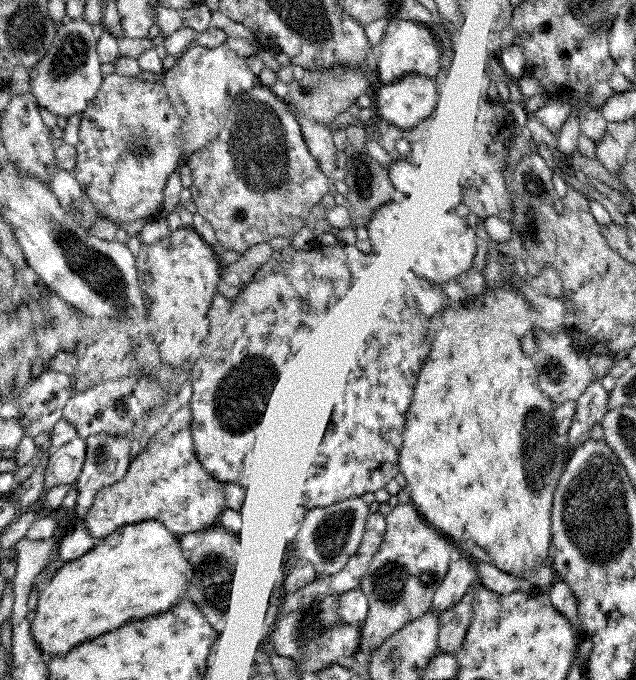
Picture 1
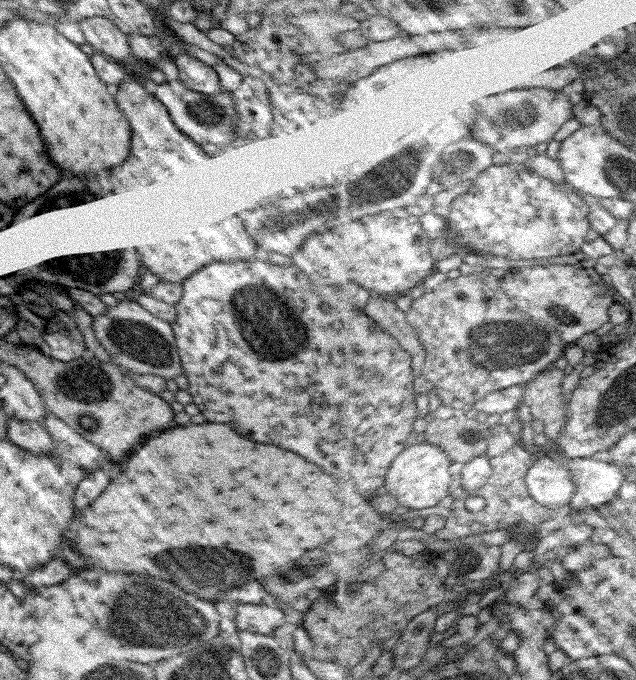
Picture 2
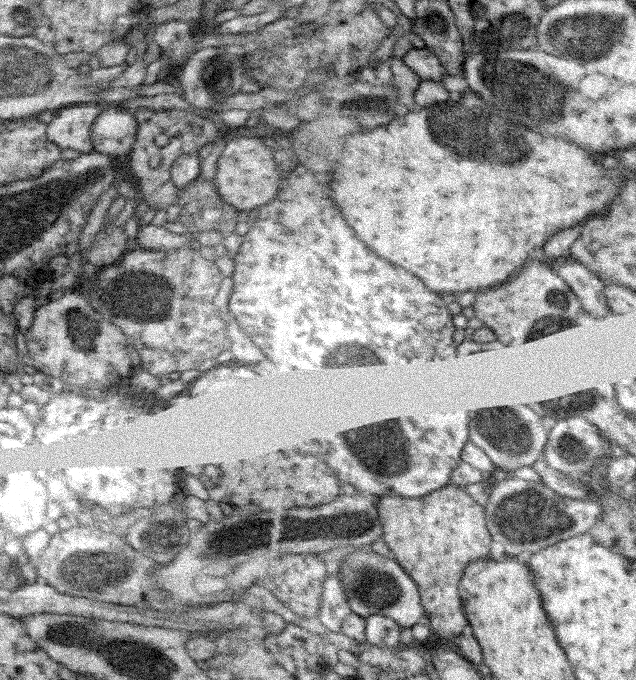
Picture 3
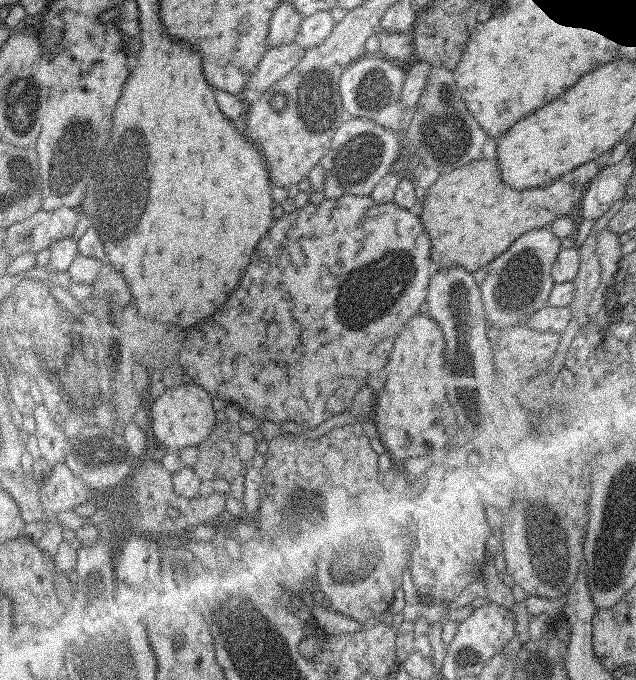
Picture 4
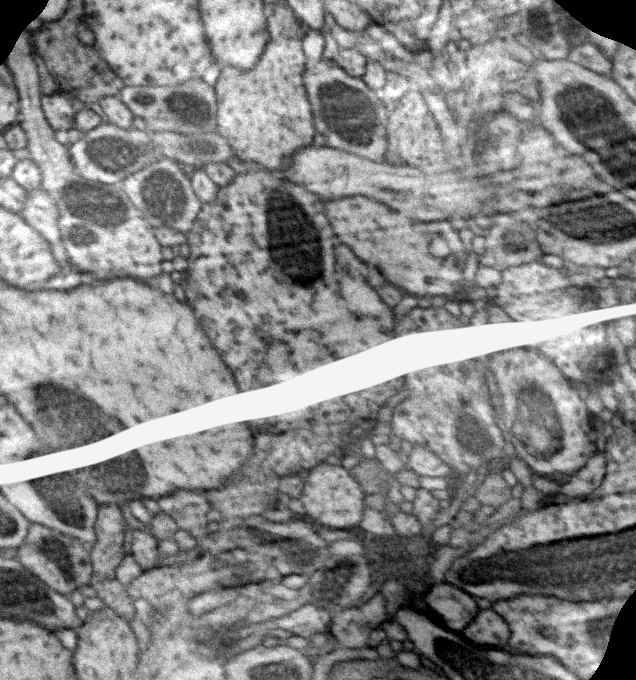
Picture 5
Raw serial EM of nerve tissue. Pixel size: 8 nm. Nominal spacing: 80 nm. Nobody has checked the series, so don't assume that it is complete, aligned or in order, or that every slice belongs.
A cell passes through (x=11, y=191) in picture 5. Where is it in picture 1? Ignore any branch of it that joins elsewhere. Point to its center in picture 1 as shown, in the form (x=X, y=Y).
(x=454, y=624)

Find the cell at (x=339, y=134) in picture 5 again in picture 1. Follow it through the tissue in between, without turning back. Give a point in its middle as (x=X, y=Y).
(x=108, y=459)

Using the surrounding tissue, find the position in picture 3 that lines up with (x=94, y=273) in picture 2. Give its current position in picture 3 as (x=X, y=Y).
(x=531, y=500)

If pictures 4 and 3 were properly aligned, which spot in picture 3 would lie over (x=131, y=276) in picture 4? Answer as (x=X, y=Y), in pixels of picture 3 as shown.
(x=392, y=132)

